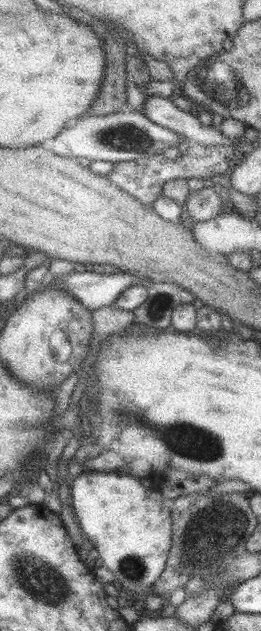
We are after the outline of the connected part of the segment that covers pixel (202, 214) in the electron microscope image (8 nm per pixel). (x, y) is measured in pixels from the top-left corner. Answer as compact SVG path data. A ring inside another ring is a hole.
M203 187L189 193L184 203L184 217L190 221L208 221L223 211L214 188Z

